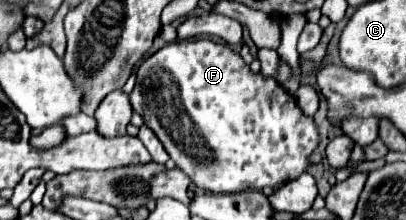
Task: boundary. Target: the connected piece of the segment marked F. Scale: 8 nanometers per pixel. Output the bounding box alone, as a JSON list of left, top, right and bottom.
[131,39,321,193]

